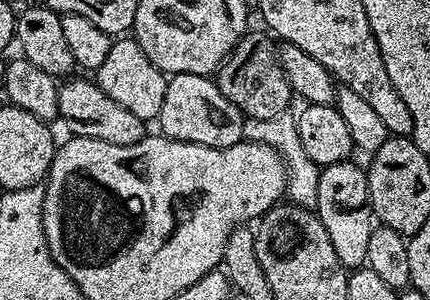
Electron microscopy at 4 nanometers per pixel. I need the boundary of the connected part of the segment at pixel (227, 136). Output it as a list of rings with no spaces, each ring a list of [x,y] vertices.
[[[179,73],[168,76],[167,93],[163,93],[163,109],[159,109],[155,120],[160,134],[166,139],[207,145],[208,147],[230,147],[242,142],[247,135],[247,120],[241,111],[217,88],[210,76],[195,73]]]

